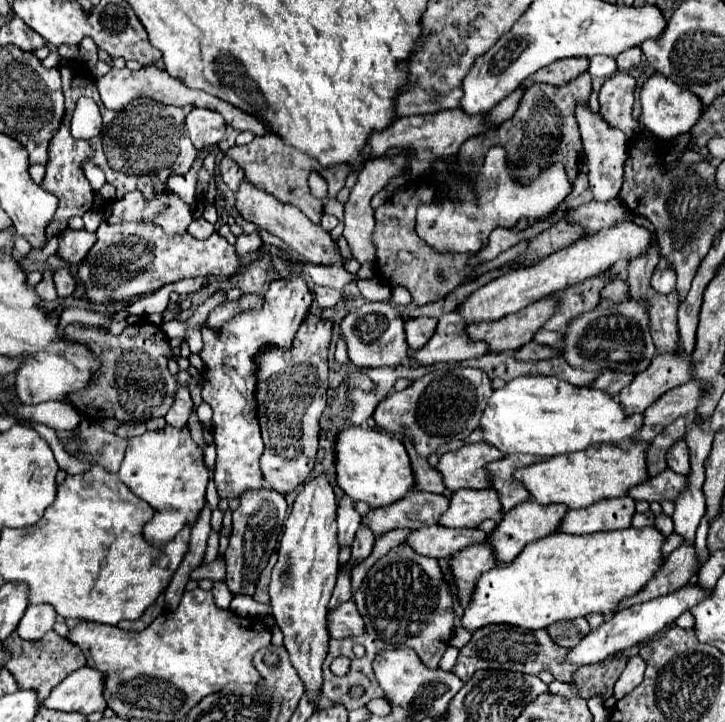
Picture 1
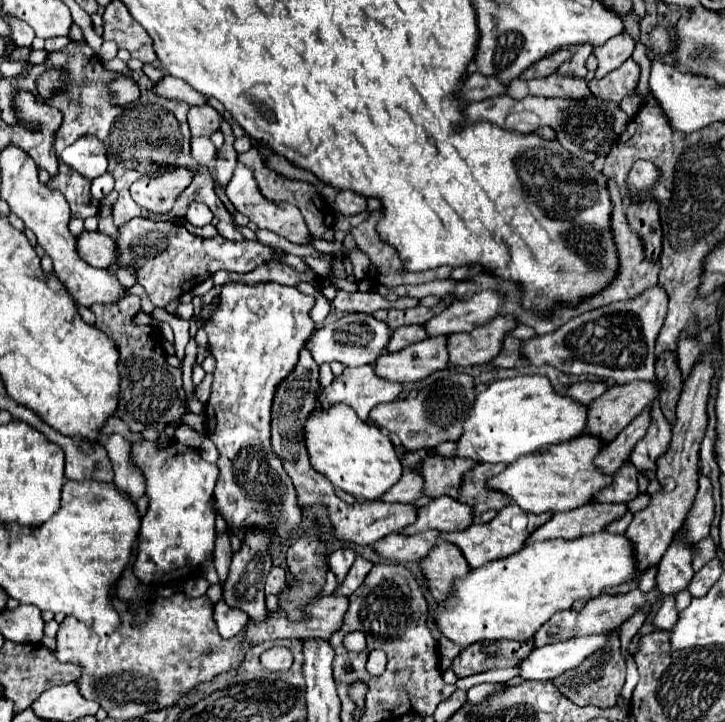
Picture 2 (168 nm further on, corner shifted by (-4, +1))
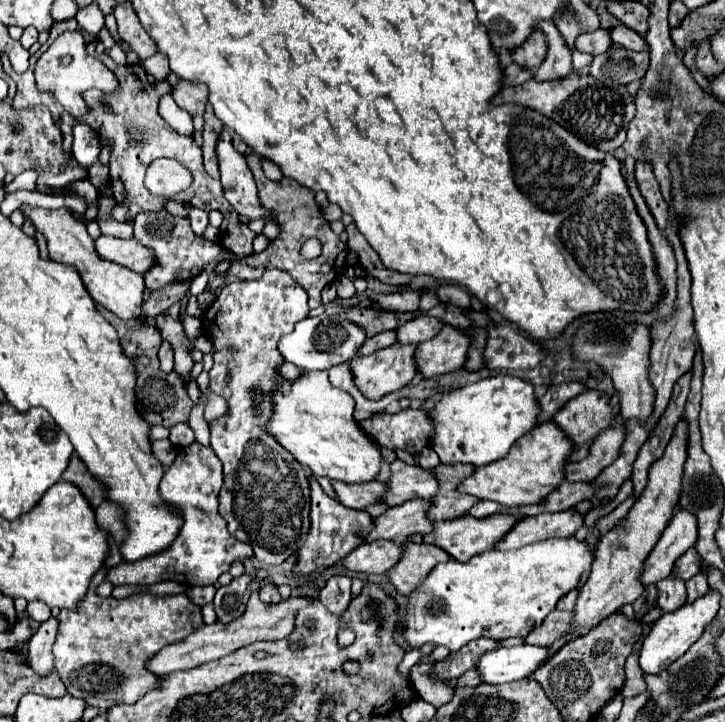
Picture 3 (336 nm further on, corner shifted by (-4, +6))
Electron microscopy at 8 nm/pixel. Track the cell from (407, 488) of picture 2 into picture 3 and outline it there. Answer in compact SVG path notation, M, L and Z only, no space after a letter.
M332 480L336 500L346 508L364 508L368 504L376 504L382 496L382 482L362 482L362 484L346 484Z

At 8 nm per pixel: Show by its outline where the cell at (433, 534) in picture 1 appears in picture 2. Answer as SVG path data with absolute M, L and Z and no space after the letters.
M422 531L416 535L392 533L380 539L374 549L392 563L408 563L422 561L438 543L442 531Z

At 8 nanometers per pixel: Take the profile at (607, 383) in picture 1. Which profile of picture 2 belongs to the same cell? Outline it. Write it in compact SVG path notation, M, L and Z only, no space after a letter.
M584 381L584 383L572 385L570 391L568 391L568 395L572 399L578 399L580 403L586 403L588 405L594 399L598 399L606 389L608 389L608 385L602 383L602 381Z

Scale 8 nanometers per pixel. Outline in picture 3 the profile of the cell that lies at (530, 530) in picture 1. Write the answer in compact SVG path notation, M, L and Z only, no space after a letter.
M496 514L490 518L470 518L470 516L462 516L456 520L446 520L446 522L432 522L434 530L430 534L416 534L408 540L412 542L424 542L424 544L434 544L438 548L442 548L444 552L448 552L454 560L458 562L468 562L474 554L482 554L490 548L494 548L494 544L512 528L512 524L516 524L520 518L510 518L506 514Z

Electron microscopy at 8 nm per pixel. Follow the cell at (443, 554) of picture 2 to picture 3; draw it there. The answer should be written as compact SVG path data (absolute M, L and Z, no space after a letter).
M406 542L400 560L396 562L394 568L386 572L386 576L388 576L388 582L400 594L408 596L438 562L448 562L448 560L450 556L444 550L438 550L438 546Z

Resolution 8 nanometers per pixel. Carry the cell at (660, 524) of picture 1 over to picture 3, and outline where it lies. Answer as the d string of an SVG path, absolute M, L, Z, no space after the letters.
M680 420L676 426L676 432L674 432L674 438L670 440L670 444L666 448L664 458L660 458L650 468L650 478L648 478L646 490L638 496L636 504L630 508L626 518L620 520L620 524L614 526L608 534L604 534L602 540L598 542L590 578L582 586L576 606L574 606L570 630L548 646L550 656L554 656L564 644L586 636L604 618L618 612L624 604L632 604L644 592L644 586L638 582L638 574L642 572L644 560L648 558L650 550L656 546L658 538L662 536L666 524L672 518L674 506L678 502L678 490L682 486L680 482L682 482L682 464L684 462L686 462L686 422Z

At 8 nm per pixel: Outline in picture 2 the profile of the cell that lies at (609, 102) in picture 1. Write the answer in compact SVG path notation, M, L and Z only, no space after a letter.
M628 59L624 65L610 71L604 79L600 81L592 79L588 87L596 97L612 103L620 103L624 97L630 97L634 93L638 85L638 75L640 75L638 65L632 59Z

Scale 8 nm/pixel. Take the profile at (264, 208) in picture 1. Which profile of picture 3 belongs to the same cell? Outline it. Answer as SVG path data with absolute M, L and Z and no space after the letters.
M222 128L220 132L220 138L216 142L216 156L220 168L220 182L232 208L248 218L270 220L270 212L260 206L256 184L246 164L246 158L232 148L232 136L228 128Z

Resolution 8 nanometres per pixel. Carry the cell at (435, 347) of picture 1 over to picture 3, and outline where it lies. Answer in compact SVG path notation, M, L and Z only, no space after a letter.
M392 344L370 356L354 356L348 362L356 388L368 400L404 388L414 374L414 346Z

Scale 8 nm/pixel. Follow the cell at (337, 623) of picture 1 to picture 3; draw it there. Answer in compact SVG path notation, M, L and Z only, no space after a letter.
M252 594L246 612L242 614L242 618L236 618L234 622L222 626L220 622L210 624L210 626L202 626L198 630L194 630L190 636L182 638L180 642L168 644L164 646L158 654L154 654L152 658L148 658L146 662L146 670L152 672L154 676L166 676L172 674L176 670L190 670L194 666L200 666L204 662L210 662L212 658L222 658L224 654L230 654L230 650L238 650L250 642L256 640L280 640L286 638L292 628L294 628L294 614L296 610L300 610L302 606L308 606L312 600L310 598L288 598L280 604L274 606L266 606L264 602L260 602L258 594Z

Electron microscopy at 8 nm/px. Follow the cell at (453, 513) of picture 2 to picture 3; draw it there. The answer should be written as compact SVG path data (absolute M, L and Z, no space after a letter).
M406 500L400 506L388 508L384 514L374 518L374 528L368 532L364 542L390 540L402 544L412 534L428 534L432 522L426 518L428 500Z

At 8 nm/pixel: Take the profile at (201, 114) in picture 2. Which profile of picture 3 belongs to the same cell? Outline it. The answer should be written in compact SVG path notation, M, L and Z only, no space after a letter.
M178 80L172 88L174 102L186 110L188 114L204 114L204 106L208 102L208 90L202 82L188 82L188 80Z

